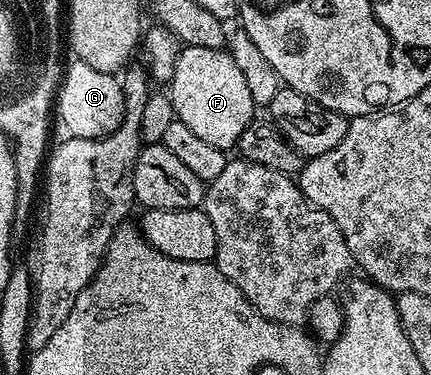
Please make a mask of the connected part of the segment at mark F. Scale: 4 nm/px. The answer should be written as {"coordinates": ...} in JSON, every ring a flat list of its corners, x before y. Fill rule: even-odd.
{"coordinates":[[181,47,180,57,174,66,174,78,170,82,170,95,176,119,190,126,190,130,194,130,198,138,210,142,210,146,218,146,225,150,235,149,238,138,242,138,242,130,246,130,246,126,253,123,252,111,257,111,258,108,250,98,250,90,246,87,238,65,234,63,231,51,224,48]]}

